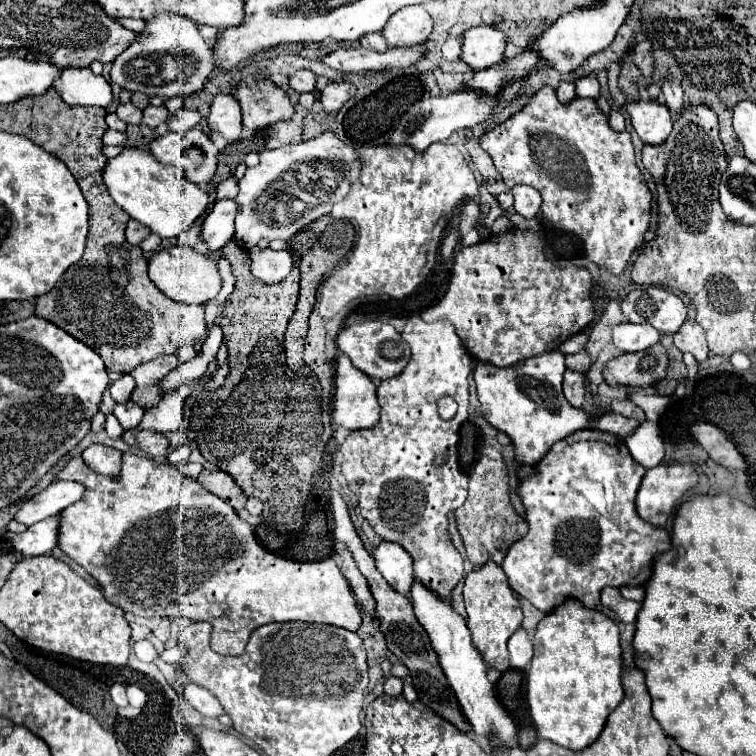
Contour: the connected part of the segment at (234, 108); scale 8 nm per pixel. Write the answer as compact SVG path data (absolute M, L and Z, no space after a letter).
M217 95L211 103L209 129L225 137L227 141L237 141L243 131L241 109L233 95Z

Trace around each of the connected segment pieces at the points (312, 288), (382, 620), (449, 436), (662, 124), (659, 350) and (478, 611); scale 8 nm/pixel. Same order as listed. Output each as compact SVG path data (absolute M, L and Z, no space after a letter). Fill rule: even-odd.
M325 215L321 219L315 219L311 225L307 225L307 229L301 229L297 235L293 235L289 239L289 251L301 259L299 261L299 269L301 269L301 291L299 291L299 301L297 301L297 309L289 321L287 333L285 333L285 349L293 351L297 347L305 349L305 335L307 335L307 319L313 311L313 303L315 303L315 293L319 283L323 281L323 277L335 267L335 263L339 259L343 259L355 241L355 227L345 221L345 219L335 219L331 215Z
M333 492L330 497L330 508L332 510L333 521L335 524L334 537L337 541L343 541L349 551L355 557L357 567L361 569L361 573L367 577L371 593L377 601L377 619L379 619L379 629L383 631L383 635L387 637L387 649L397 655L401 659L401 663L409 669L411 679L413 679L413 687L419 693L419 701L425 703L431 711L435 711L439 717L443 717L445 721L453 723L461 733L469 733L471 725L467 725L467 719L463 717L463 711L459 709L459 701L455 701L455 693L451 693L451 687L447 685L447 679L443 677L443 669L437 661L437 653L431 649L427 631L423 629L423 625L417 623L417 617L411 609L411 601L407 597L403 597L401 593L395 593L395 589L391 589L387 585L387 581L383 579L383 575L377 571L373 557L365 551L357 531L350 519L348 507L342 496L338 492Z
M413 315L407 319L407 325L401 335L411 347L411 359L403 367L403 373L399 373L399 377L387 379L379 385L377 397L381 405L381 419L371 429L359 429L349 433L349 437L341 445L341 467L349 489L359 501L361 517L369 521L373 531L383 541L397 541L413 557L415 577L423 579L423 585L427 585L427 589L433 589L437 597L453 603L451 591L463 579L463 557L453 547L451 535L447 531L447 515L451 509L463 505L469 487L469 477L459 467L457 443L459 429L469 417L467 377L473 371L475 361L465 351L463 343L459 341L459 335L455 333L455 327L449 321L425 323L419 315ZM441 397L453 397L459 405L457 415L451 421L443 421L439 417L437 401Z
M637 101L627 107L631 115L631 123L639 135L639 139L647 145L661 145L673 127L671 113L665 105L657 101Z
M661 343L637 353L623 353L605 365L603 377L611 385L647 387L665 377L667 353Z
M489 561L477 571L471 571L465 577L463 587L465 607L467 607L467 627L473 637L473 645L481 651L487 665L507 671L509 669L509 653L507 653L507 639L521 627L523 611L519 605L519 597L507 583L507 575L499 565Z

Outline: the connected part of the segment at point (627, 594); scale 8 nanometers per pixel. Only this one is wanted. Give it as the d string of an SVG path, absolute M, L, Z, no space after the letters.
M623 586L620 588L621 595L627 600L639 601L641 602L645 596L644 587L627 587Z

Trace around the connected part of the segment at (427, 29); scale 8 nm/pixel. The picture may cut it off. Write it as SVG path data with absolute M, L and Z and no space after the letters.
M421 5L401 9L383 27L383 35L391 47L411 47L425 43L431 31L433 19Z

